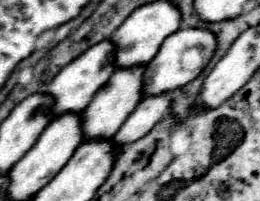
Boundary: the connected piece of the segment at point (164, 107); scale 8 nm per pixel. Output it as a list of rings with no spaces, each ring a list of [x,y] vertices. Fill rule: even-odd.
[[[170,94],[142,98],[136,110],[126,118],[122,128],[112,136],[112,144],[124,148],[126,144],[146,136],[168,114],[168,100]]]

